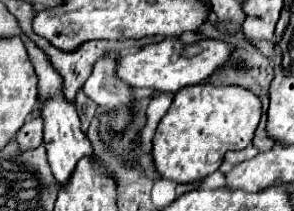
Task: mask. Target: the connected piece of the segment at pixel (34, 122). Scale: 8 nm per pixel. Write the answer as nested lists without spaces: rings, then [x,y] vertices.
[[[34,116],[32,120],[28,120],[20,132],[16,134],[16,142],[20,150],[34,150],[42,144],[42,118]]]

